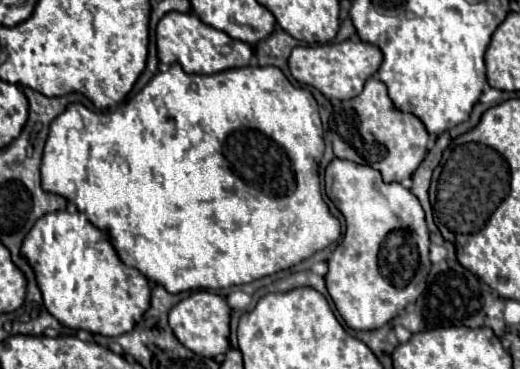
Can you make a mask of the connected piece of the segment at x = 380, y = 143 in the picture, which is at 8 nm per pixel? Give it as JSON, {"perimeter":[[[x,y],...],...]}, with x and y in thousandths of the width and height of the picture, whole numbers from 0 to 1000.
{"perimeter":[[[723,206],[704,217],[696,255],[688,255],[685,266],[662,276],[642,271],[635,352],[646,428],[723,455],[742,499],[788,488],[796,461],[819,423],[823,358],[815,336],[800,314],[762,298],[754,287],[754,271],[746,266],[742,228]]]}

